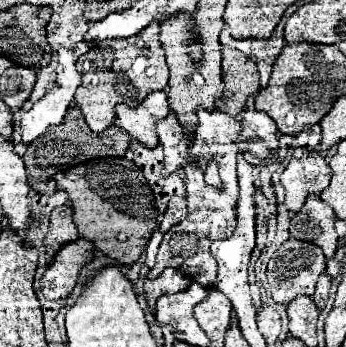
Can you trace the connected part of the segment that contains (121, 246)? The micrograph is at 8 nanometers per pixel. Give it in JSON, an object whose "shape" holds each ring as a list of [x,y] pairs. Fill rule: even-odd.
{"shape":[[[93,159],[89,163],[59,171],[55,175],[57,187],[63,189],[75,211],[75,225],[79,235],[95,243],[99,251],[115,259],[119,265],[131,267],[147,247],[157,225],[157,207],[153,191],[135,163],[121,159]]]}

